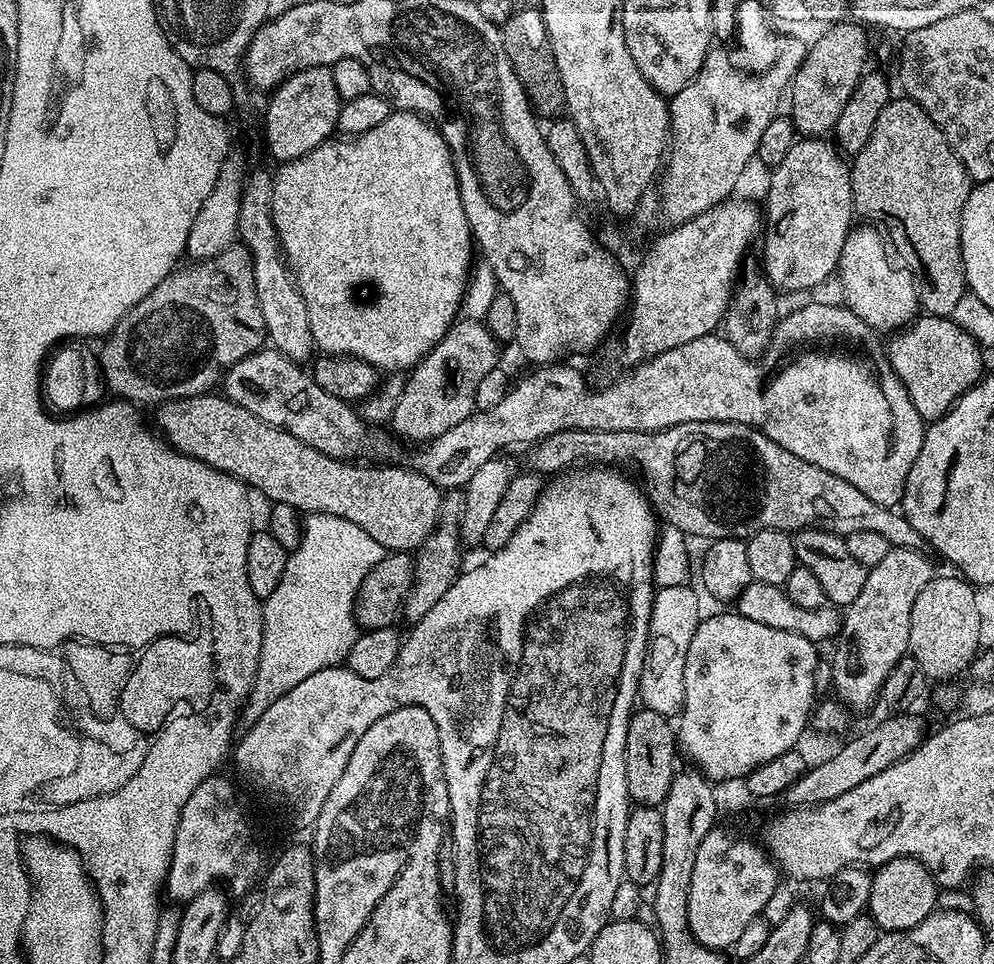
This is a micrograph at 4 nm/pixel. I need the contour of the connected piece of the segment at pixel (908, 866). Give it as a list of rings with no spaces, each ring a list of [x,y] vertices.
[[[909,856],[894,858],[872,872],[866,912],[885,933],[905,932],[937,911],[936,892],[938,893],[936,877],[925,864]]]

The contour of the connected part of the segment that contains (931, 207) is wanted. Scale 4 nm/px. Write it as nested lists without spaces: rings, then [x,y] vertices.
[[[889,99],[882,114],[878,114],[878,122],[874,122],[874,130],[866,146],[861,152],[855,153],[853,160],[856,161],[851,161],[852,206],[859,215],[861,212],[868,219],[865,221],[893,220],[908,235],[909,242],[916,247],[916,264],[920,267],[919,279],[922,282],[916,285],[919,307],[929,316],[951,317],[954,306],[962,302],[968,287],[962,262],[960,219],[974,184],[963,162],[956,157],[942,130],[934,126],[926,110],[922,110],[922,106],[912,100],[899,99]]]

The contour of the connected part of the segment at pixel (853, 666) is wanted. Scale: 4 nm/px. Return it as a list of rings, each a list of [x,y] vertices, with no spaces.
[[[893,547],[878,566],[868,569],[862,594],[858,594],[843,613],[838,636],[844,641],[840,644],[840,653],[832,660],[832,684],[839,699],[853,713],[866,711],[875,700],[877,703],[886,674],[890,674],[900,657],[909,651],[914,598],[918,598],[920,591],[934,578],[931,562],[920,551],[919,547]]]

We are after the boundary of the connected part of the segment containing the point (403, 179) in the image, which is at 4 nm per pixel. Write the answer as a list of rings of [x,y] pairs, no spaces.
[[[392,110],[389,111],[386,122],[374,126],[374,130],[366,130],[361,136],[351,138],[329,138],[314,150],[302,154],[302,158],[285,160],[277,168],[280,169],[272,176],[273,224],[288,267],[295,277],[297,290],[302,296],[302,302],[305,303],[315,347],[324,354],[347,354],[371,364],[377,370],[408,370],[419,364],[420,359],[448,333],[457,319],[456,311],[459,308],[461,311],[462,301],[466,296],[466,285],[470,279],[468,263],[472,260],[472,248],[474,250],[468,230],[468,219],[462,206],[460,187],[456,181],[456,171],[452,165],[452,155],[443,136],[425,117],[417,116],[415,112]]]

